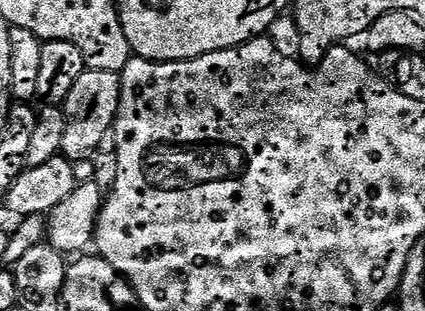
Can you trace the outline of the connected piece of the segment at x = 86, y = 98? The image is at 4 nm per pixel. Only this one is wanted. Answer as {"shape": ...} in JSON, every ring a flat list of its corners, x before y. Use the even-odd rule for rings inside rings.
{"shape":[[86,69,83,77,75,81,75,89,66,97,63,104,67,133,63,137,61,150,72,160,88,159,102,150,105,138,110,138,117,122,117,111,121,107,121,77,116,71]]}

